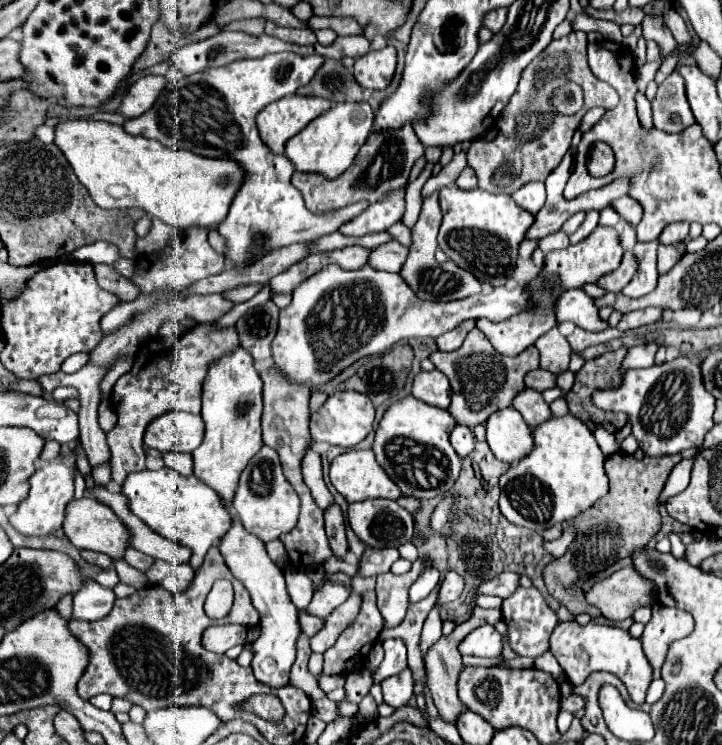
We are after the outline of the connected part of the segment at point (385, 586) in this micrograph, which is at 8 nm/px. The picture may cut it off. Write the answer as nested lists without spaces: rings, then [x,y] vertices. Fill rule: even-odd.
[[[418,558],[412,564],[412,570],[402,576],[396,576],[392,572],[378,576],[378,582],[376,582],[378,610],[388,622],[388,628],[394,628],[404,620],[404,614],[408,608],[408,590],[422,570],[424,570],[424,560]]]

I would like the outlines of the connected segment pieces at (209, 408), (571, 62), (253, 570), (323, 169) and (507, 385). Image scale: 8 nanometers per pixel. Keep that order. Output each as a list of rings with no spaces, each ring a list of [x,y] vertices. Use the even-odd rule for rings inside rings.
[[[236,348],[232,356],[216,360],[204,380],[202,394],[202,418],[206,434],[202,444],[192,452],[194,476],[218,492],[220,500],[228,508],[236,494],[240,472],[248,466],[248,460],[262,448],[262,380],[252,364],[252,356],[244,348]]]
[[[572,32],[558,40],[552,40],[532,64],[524,68],[516,94],[500,112],[498,128],[500,134],[492,142],[474,140],[468,150],[468,166],[474,168],[478,176],[478,188],[490,194],[512,194],[528,182],[546,182],[546,176],[560,164],[564,152],[570,148],[572,134],[580,126],[582,116],[594,108],[602,106],[606,110],[616,108],[618,94],[610,84],[598,80],[586,62],[586,32]],[[562,80],[572,80],[578,86],[584,86],[584,106],[572,116],[560,116],[552,112],[552,92],[560,86]]]
[[[232,516],[230,530],[222,536],[218,550],[222,552],[226,566],[240,580],[252,596],[254,608],[260,612],[260,636],[252,644],[254,676],[270,688],[284,688],[290,684],[290,668],[296,658],[296,636],[300,636],[300,624],[296,620],[296,606],[292,604],[282,570],[270,560],[266,548],[254,534],[246,532],[236,516]]]
[[[348,102],[348,104],[336,104],[330,112],[324,116],[318,116],[304,128],[304,132],[298,132],[292,140],[286,144],[286,158],[296,166],[298,172],[316,172],[322,174],[326,180],[340,176],[356,158],[358,150],[366,142],[370,128],[374,122],[374,112],[368,102]]]
[[[474,328],[468,332],[464,344],[454,352],[434,352],[430,356],[436,370],[442,370],[452,386],[452,404],[448,412],[456,422],[486,422],[488,416],[500,408],[512,404],[512,398],[524,388],[524,376],[538,368],[540,354],[534,346],[526,348],[522,354],[508,358],[494,350],[488,338]]]

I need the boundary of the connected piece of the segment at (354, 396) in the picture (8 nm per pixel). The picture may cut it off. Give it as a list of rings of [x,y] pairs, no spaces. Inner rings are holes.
[[[344,390],[344,392],[336,392],[328,396],[328,400],[312,414],[310,436],[316,442],[328,442],[334,446],[354,448],[372,432],[372,424],[374,424],[374,406],[370,398],[354,390]]]

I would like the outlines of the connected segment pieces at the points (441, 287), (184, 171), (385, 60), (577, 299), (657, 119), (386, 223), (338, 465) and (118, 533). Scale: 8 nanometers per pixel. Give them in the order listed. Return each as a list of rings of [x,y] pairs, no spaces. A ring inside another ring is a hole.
[[[434,192],[430,198],[424,200],[422,204],[422,212],[418,222],[412,228],[412,248],[408,254],[408,260],[400,272],[400,276],[406,280],[406,284],[416,292],[418,298],[422,300],[438,300],[438,302],[450,302],[450,300],[460,300],[460,298],[468,298],[472,294],[482,292],[482,284],[476,280],[476,276],[472,276],[472,272],[458,268],[452,262],[444,262],[444,264],[436,264],[434,260],[434,252],[438,248],[437,236],[440,228],[440,220],[442,220],[442,212],[436,200],[438,192]]]
[[[66,120],[56,126],[54,144],[64,152],[74,174],[84,184],[92,200],[104,210],[140,208],[146,214],[160,218],[176,230],[188,226],[216,226],[224,220],[232,198],[236,196],[244,170],[234,160],[214,160],[192,154],[188,150],[172,150],[144,136],[130,136],[122,126],[96,120]]]
[[[386,46],[382,50],[372,50],[366,56],[360,56],[354,66],[354,78],[362,88],[384,90],[396,70],[396,50]]]
[[[568,290],[556,302],[556,318],[560,322],[570,320],[586,332],[602,332],[608,328],[608,322],[600,318],[594,298],[590,298],[584,290]]]
[[[672,72],[660,86],[652,100],[654,126],[664,132],[682,132],[694,124],[694,116],[684,92],[684,78],[680,72]]]
[[[404,188],[400,192],[390,192],[382,202],[370,204],[366,212],[356,216],[354,220],[346,222],[340,232],[344,236],[364,236],[370,232],[382,232],[388,230],[392,224],[396,224],[404,214]]]
[[[348,450],[330,462],[330,482],[348,502],[368,498],[398,500],[400,488],[376,464],[372,450]]]
[[[80,498],[72,500],[68,504],[68,514],[64,520],[64,534],[78,550],[94,550],[108,554],[112,560],[118,560],[124,556],[124,550],[130,546],[130,530],[124,526],[124,522],[114,514],[114,510],[96,498]]]

